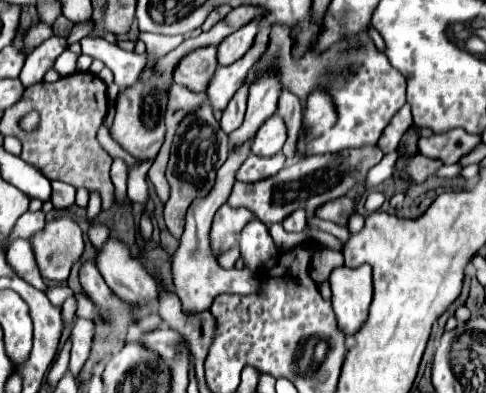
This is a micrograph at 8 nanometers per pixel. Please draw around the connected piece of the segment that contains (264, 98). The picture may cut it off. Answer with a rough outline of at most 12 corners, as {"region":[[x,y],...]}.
{"region":[[276,68],[262,70],[250,86],[242,126],[228,134],[230,148],[248,142],[276,112]]}

